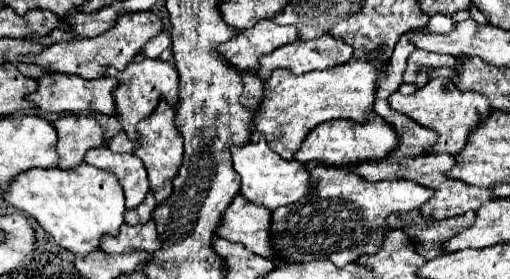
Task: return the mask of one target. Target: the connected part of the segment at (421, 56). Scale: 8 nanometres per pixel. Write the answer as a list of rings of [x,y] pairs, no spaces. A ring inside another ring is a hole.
[[[415,49],[407,59],[403,83],[415,83],[415,75],[419,75],[419,69],[423,67],[453,67],[455,69],[455,63],[451,55],[437,55],[437,53]]]

